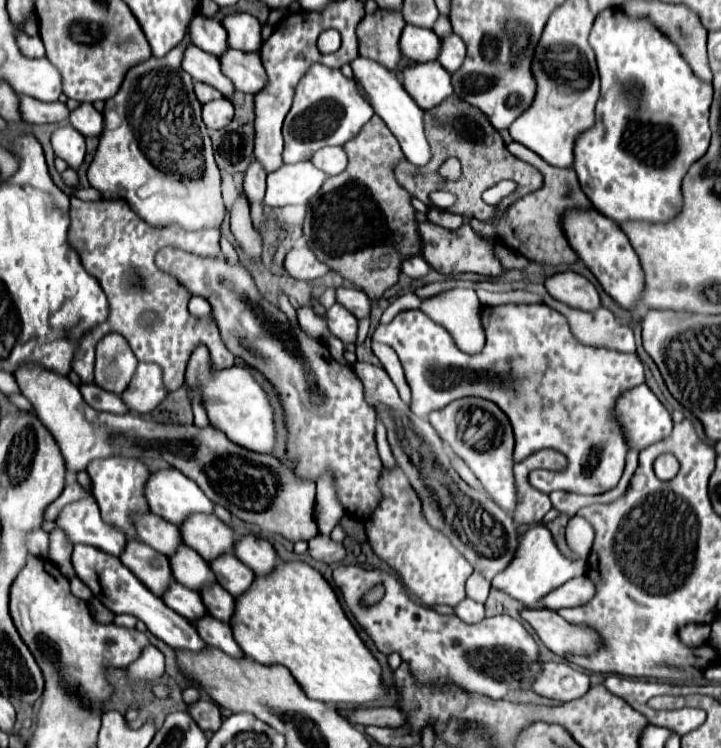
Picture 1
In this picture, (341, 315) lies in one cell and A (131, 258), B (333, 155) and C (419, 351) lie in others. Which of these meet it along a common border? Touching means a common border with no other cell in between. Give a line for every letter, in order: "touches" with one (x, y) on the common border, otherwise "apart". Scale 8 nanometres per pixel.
A: apart
B: apart
C: apart

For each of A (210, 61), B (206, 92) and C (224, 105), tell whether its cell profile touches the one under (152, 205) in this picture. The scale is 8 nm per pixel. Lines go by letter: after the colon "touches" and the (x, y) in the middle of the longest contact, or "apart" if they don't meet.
A: touches (182, 67)
B: touches (195, 94)
C: touches (205, 125)

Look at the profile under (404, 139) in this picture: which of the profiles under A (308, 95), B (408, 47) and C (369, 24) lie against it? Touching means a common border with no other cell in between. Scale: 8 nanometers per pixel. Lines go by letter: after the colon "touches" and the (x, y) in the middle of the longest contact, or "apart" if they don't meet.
A: touches (369, 103)
B: apart
C: touches (377, 62)

